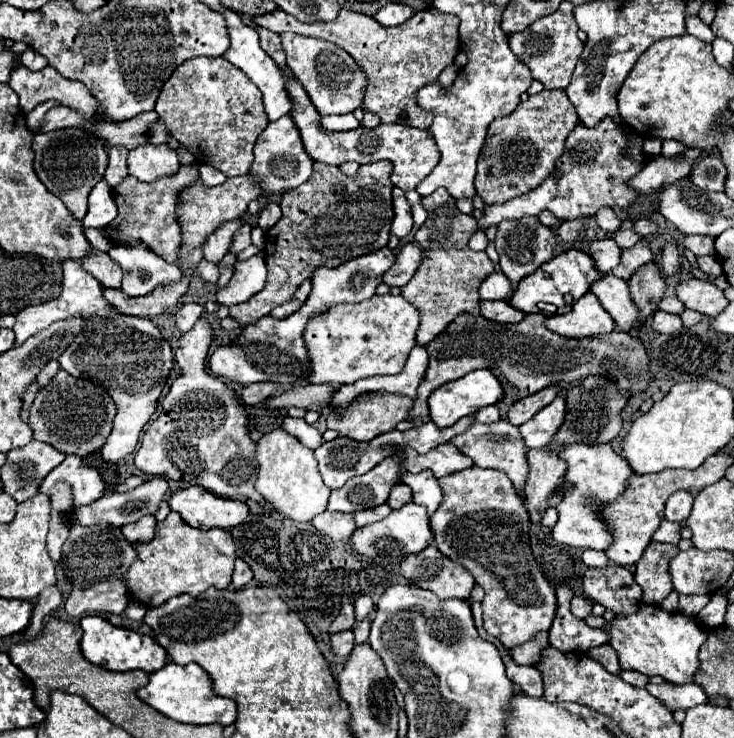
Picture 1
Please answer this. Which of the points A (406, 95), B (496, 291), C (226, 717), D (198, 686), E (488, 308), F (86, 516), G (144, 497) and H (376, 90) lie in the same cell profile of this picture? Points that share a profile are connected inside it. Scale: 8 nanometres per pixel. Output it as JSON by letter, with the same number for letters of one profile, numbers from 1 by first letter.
{"A":1,"B":2,"C":3,"D":3,"E":4,"F":5,"G":5,"H":1}

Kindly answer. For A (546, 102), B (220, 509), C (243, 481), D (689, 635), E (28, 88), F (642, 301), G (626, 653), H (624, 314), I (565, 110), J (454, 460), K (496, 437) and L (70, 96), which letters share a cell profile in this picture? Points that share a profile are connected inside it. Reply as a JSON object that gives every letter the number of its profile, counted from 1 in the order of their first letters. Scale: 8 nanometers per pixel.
{"A":1,"B":2,"C":3,"D":4,"E":5,"F":6,"G":4,"H":7,"I":1,"J":8,"K":9,"L":5}

